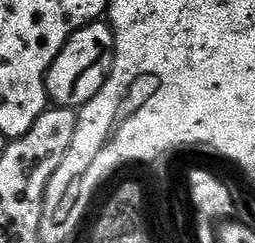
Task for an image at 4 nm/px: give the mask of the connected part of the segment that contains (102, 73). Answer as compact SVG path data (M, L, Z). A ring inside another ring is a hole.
M98 19L90 25L84 25L82 29L76 29L45 76L45 90L50 102L62 109L80 110L81 106L95 99L109 78L114 47L113 28L109 26L108 20Z

